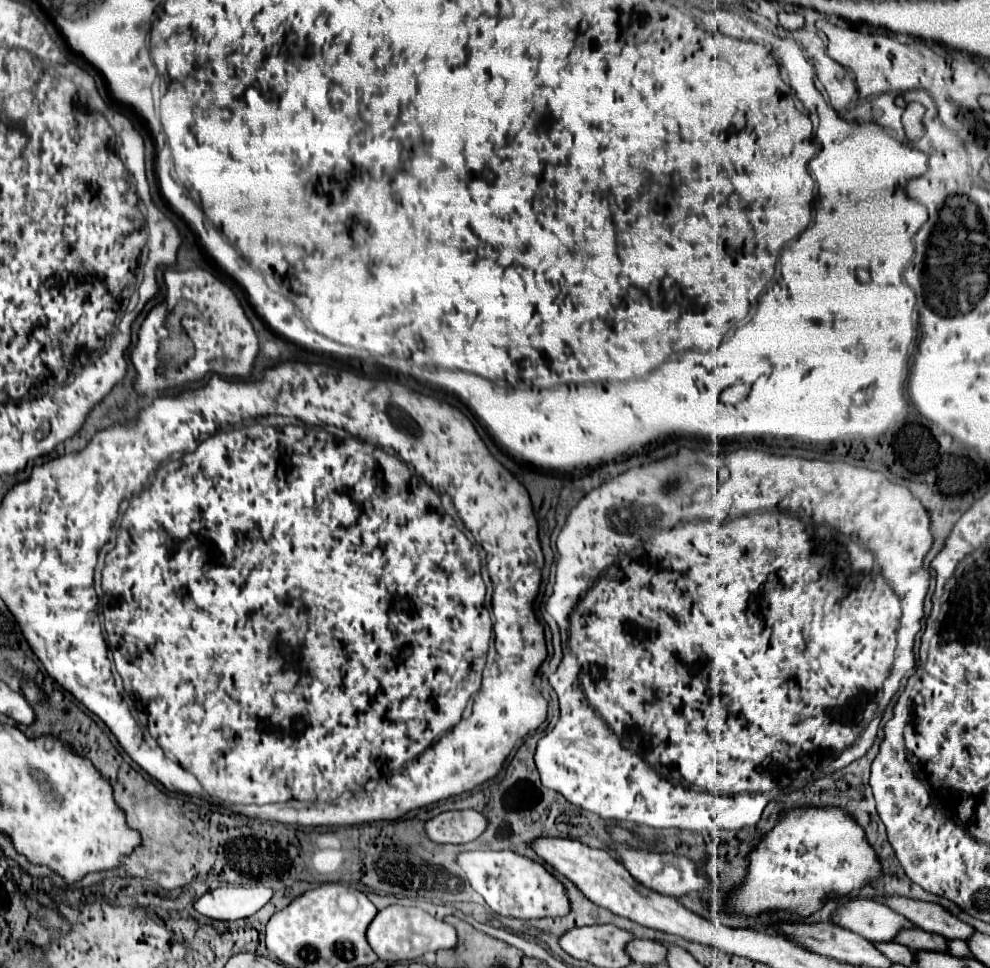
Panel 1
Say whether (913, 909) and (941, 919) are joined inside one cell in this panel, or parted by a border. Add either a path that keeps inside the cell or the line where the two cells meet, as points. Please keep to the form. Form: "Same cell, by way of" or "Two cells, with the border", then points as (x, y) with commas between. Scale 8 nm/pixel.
Same cell, by way of (928, 908)

